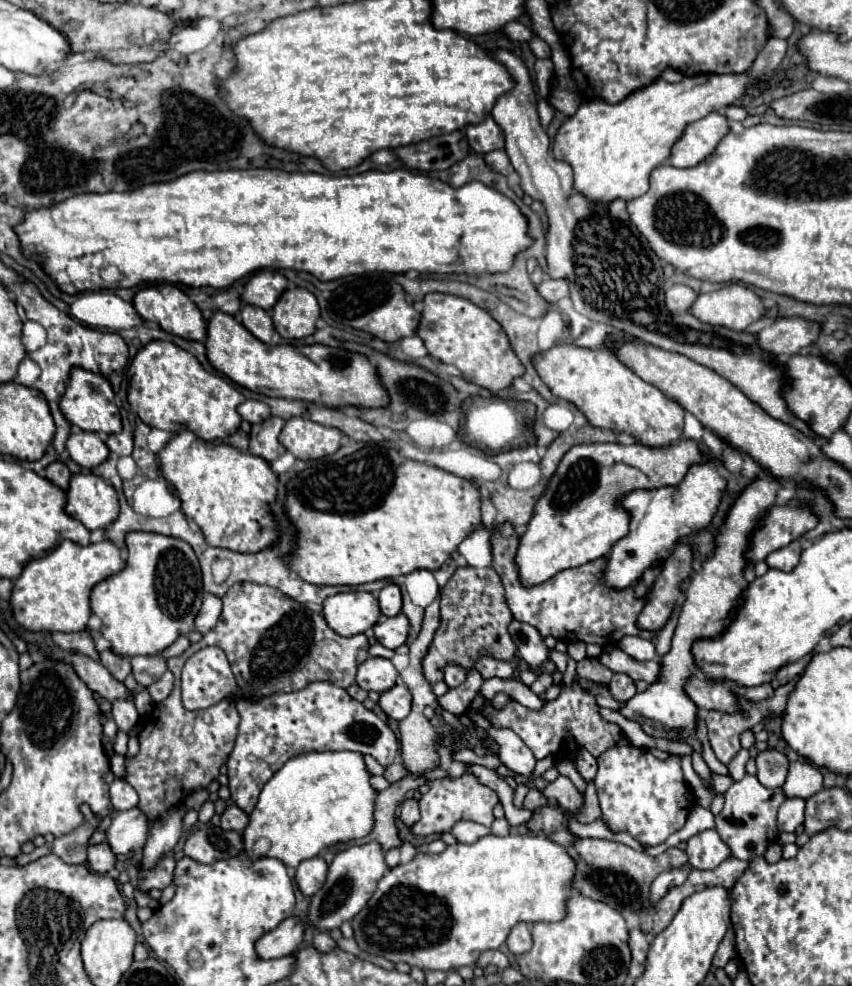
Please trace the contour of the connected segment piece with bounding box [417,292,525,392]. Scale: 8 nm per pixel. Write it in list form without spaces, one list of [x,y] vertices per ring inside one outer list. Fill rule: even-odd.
[[[429,294],[423,300],[425,308],[421,314],[421,324],[417,336],[425,342],[429,356],[441,360],[443,364],[453,364],[461,374],[491,392],[509,388],[515,378],[525,374],[523,364],[517,360],[507,334],[503,328],[473,302],[453,296],[453,294]]]

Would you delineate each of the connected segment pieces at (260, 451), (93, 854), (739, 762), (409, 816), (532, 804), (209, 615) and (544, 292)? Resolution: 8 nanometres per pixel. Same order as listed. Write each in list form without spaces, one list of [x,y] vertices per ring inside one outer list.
[[[271,416],[265,422],[261,422],[259,426],[253,426],[249,452],[255,454],[255,456],[265,458],[269,462],[277,460],[285,452],[285,448],[277,440],[279,438],[279,432],[283,430],[283,424],[285,424],[285,420]]]
[[[101,842],[87,850],[87,864],[93,872],[107,874],[115,866],[115,854],[109,852],[109,848],[105,848],[105,842]]]
[[[741,748],[741,750],[737,752],[737,756],[731,760],[729,772],[731,772],[731,778],[733,778],[735,782],[745,776],[745,764],[747,764],[747,760],[749,760],[749,750],[745,750],[745,748]]]
[[[405,800],[401,804],[401,814],[399,814],[401,822],[405,822],[407,826],[413,826],[419,820],[419,806],[415,800]]]
[[[529,790],[529,794],[523,801],[523,807],[529,810],[534,810],[539,804],[545,804],[543,800],[543,794],[539,790]]]
[[[205,594],[201,612],[197,614],[197,620],[195,620],[195,630],[199,630],[201,634],[209,632],[217,624],[217,620],[221,616],[221,608],[223,608],[221,598],[217,598],[215,594]]]
[[[549,278],[549,280],[543,280],[537,290],[539,290],[539,294],[541,294],[549,304],[553,304],[553,302],[557,302],[559,298],[569,296],[569,282],[567,282],[567,280],[553,280],[553,278]]]

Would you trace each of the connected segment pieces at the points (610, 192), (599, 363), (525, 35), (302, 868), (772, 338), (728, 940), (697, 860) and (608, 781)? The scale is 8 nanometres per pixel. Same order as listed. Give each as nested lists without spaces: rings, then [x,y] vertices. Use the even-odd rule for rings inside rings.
[[[709,74],[709,76],[685,76],[677,84],[669,84],[663,78],[655,80],[647,88],[629,94],[619,104],[607,104],[605,100],[587,100],[577,112],[565,120],[553,140],[553,158],[567,162],[573,168],[573,188],[591,202],[613,202],[617,198],[629,202],[643,196],[649,190],[649,172],[669,158],[669,148],[677,142],[677,136],[685,130],[685,124],[707,116],[713,110],[731,106],[739,96],[755,96],[767,84],[763,80],[753,82],[747,74]]]
[[[575,344],[553,346],[531,358],[541,380],[551,392],[567,402],[573,402],[587,420],[597,428],[633,434],[645,446],[665,446],[681,438],[685,410],[667,398],[657,386],[633,376],[607,350],[589,350]]]
[[[509,22],[507,26],[501,29],[501,32],[505,34],[511,40],[517,42],[525,42],[531,40],[535,36],[531,29],[520,22]]]
[[[319,856],[309,858],[309,860],[303,860],[303,862],[297,866],[295,882],[297,882],[299,890],[301,890],[305,896],[313,896],[313,894],[325,884],[325,878],[327,878],[327,864],[325,864],[325,860],[319,858]]]
[[[793,316],[793,318],[779,318],[773,324],[765,326],[757,334],[757,338],[761,340],[761,344],[765,344],[765,348],[769,348],[769,352],[777,356],[781,354],[793,356],[803,348],[807,348],[809,344],[813,344],[819,332],[821,332],[819,322],[809,322],[805,318]]]
[[[729,928],[729,932],[727,932],[725,938],[721,940],[719,950],[717,950],[715,958],[713,958],[713,966],[715,966],[715,968],[725,968],[725,964],[727,964],[733,956],[735,956],[735,934],[733,934],[733,930]]]
[[[703,830],[695,834],[685,848],[689,864],[697,870],[713,870],[731,856],[729,846],[717,836],[715,830]]]
[[[631,744],[609,748],[599,758],[595,786],[603,810],[603,820],[613,832],[629,832],[641,844],[663,844],[673,832],[683,828],[687,814],[695,804],[691,786],[681,770],[681,756],[671,754],[667,760],[655,758],[645,748]]]

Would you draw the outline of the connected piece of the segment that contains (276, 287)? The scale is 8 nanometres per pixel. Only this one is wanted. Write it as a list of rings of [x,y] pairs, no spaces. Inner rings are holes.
[[[263,270],[263,272],[257,272],[251,276],[241,300],[245,304],[257,304],[259,308],[269,310],[275,306],[275,302],[287,290],[287,286],[289,286],[289,282],[283,274]]]

